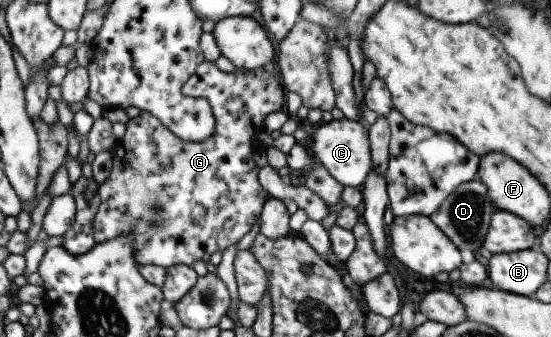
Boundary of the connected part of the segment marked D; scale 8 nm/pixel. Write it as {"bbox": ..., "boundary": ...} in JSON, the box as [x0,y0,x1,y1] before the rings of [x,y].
{"bbox":[429,179,495,263],"boundary":[[[475,179],[463,184],[443,200],[439,208],[429,215],[429,220],[457,247],[463,263],[475,261],[475,254],[481,254],[489,260],[491,253],[482,248],[482,242],[487,232],[490,216],[495,211],[485,186]]]}

